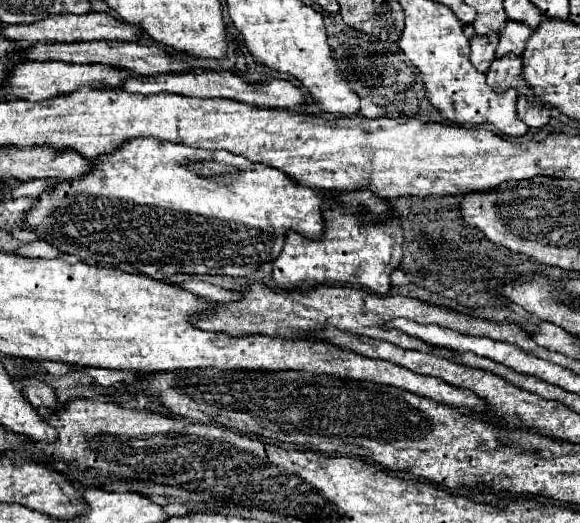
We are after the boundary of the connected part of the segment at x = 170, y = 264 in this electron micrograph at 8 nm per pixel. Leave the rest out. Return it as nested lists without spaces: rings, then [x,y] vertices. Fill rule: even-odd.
[[[131,138],[123,146],[115,148],[109,154],[101,154],[91,162],[91,170],[71,178],[71,180],[61,180],[57,182],[51,190],[43,192],[37,198],[37,204],[23,216],[23,222],[27,228],[31,228],[39,240],[45,240],[59,248],[65,254],[73,254],[79,260],[87,264],[109,264],[117,270],[123,272],[133,272],[133,274],[145,274],[155,280],[167,280],[173,274],[185,272],[185,274],[225,274],[225,276],[251,276],[255,270],[259,270],[261,264],[275,262],[281,248],[285,234],[289,230],[299,232],[305,238],[317,238],[323,232],[323,218],[321,218],[321,206],[323,206],[323,192],[315,192],[311,188],[299,186],[291,182],[283,172],[255,164],[243,156],[235,156],[227,150],[197,150],[197,148],[187,148],[183,144],[173,144],[157,138]]]

